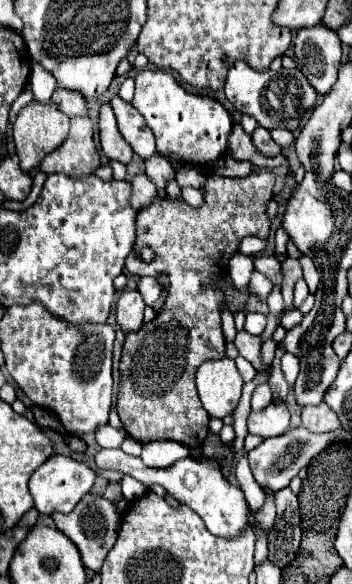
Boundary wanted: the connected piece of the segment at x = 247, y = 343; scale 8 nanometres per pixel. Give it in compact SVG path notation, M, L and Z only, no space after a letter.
M239 330L237 336L235 336L235 340L233 340L233 344L237 346L239 354L241 354L243 358L247 358L247 360L255 366L255 370L261 372L261 370L267 368L267 366L261 364L261 358L259 358L259 352L261 352L261 338L255 338L255 336L247 334L245 330Z

